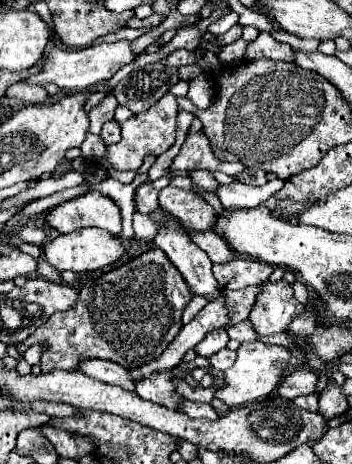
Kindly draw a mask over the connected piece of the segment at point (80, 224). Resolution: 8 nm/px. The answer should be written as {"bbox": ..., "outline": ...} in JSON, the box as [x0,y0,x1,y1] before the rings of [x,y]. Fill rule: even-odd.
{"bbox":[46,192,122,236],"outline":[[[88,192],[84,196],[58,204],[54,210],[48,212],[46,220],[60,234],[96,226],[118,236],[118,230],[120,230],[118,226],[122,226],[120,208],[112,198],[102,196],[100,192]]]}

